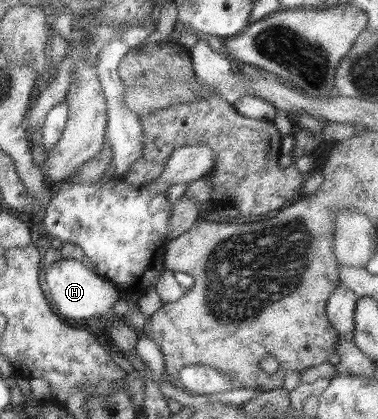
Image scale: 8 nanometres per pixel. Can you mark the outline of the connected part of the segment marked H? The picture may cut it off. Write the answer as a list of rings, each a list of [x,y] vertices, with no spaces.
[[[61,259],[44,270],[44,283],[46,283],[46,295],[50,297],[50,303],[54,311],[64,321],[68,320],[74,325],[83,323],[81,319],[88,317],[103,316],[119,299],[119,293],[115,285],[104,281],[90,269],[86,269],[82,263],[74,259]]]

